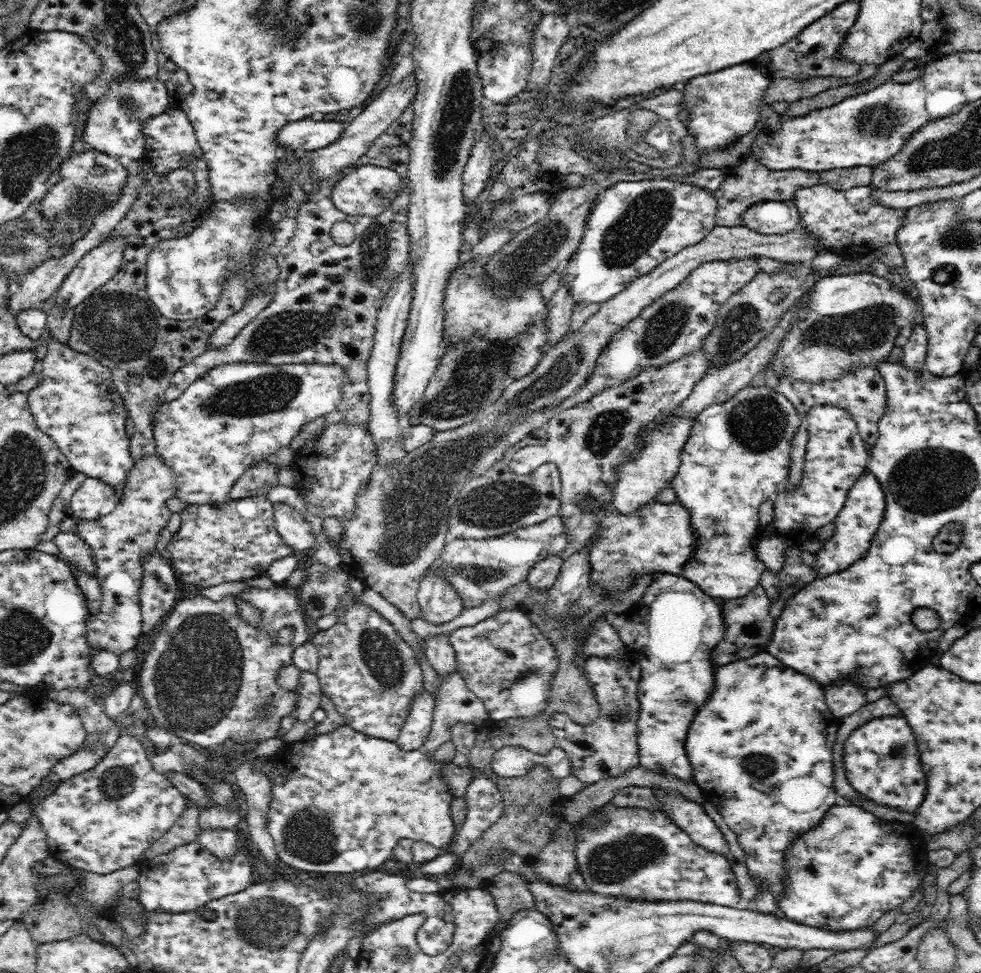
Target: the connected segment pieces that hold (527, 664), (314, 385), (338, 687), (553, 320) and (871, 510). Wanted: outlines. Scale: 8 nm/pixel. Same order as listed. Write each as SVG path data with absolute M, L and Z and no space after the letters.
M521 608L499 612L475 626L458 628L447 639L456 652L457 672L484 703L492 721L536 718L539 712L548 713L551 682L559 669L558 654Z
M229 362L223 365L216 365L214 368L208 370L203 377L198 377L188 389L180 394L174 400L163 401L156 407L156 410L151 414L151 424L153 425L154 444L157 456L163 460L166 466L171 468L173 476L175 476L175 497L186 502L188 505L196 504L220 504L230 497L230 490L236 484L236 480L248 470L248 468L256 466L262 460L266 460L268 456L280 452L280 448L288 448L289 444L296 434L304 428L308 422L316 420L322 416L326 416L332 412L337 406L337 402L341 400L342 386L348 382L343 368L337 364L324 365L324 364L287 364L287 365L272 365L262 364L255 362Z
M360 600L346 608L332 628L311 635L310 641L316 646L321 657L316 672L321 689L334 702L335 708L344 718L345 725L367 736L394 742L407 720L412 702L425 689L423 670L413 647L404 641L396 628L376 609Z
M561 281L560 286L547 300L546 307L548 307L548 322L546 322L548 342L544 350L558 342L571 329L570 319L575 307L574 297L564 281Z
M864 472L849 490L846 502L833 522L835 528L832 538L824 541L820 550L815 554L812 569L816 569L816 577L839 573L862 558L867 553L871 540L879 529L884 511L885 498L880 483L871 472Z

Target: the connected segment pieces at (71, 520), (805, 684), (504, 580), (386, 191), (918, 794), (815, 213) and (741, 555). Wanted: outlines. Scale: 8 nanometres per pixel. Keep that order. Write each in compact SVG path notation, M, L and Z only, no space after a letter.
M73 471L72 475L64 483L60 494L52 503L48 513L47 529L40 534L40 541L53 540L54 536L60 532L77 532L77 519L71 507L71 498L77 489L87 478L87 474Z
M767 651L756 656L750 656L739 662L732 662L725 666L715 668L714 686L712 694L704 702L700 712L696 714L692 722L688 735L686 736L685 751L692 763L692 776L695 783L702 789L702 796L706 802L712 803L714 808L722 815L724 822L736 833L740 848L744 851L748 874L758 882L760 887L768 886L770 890L781 895L781 888L784 887L784 880L788 878L789 868L786 868L786 850L795 838L800 838L800 834L816 828L820 824L820 818L832 808L836 802L834 798L838 796L834 788L834 755L833 748L836 744L837 733L841 726L841 718L835 717L828 708L825 691L817 682L808 678L791 667L785 666L780 660L771 656Z
M557 515L547 521L516 529L494 538L458 538L445 543L443 551L427 572L436 572L458 592L462 607L480 607L491 598L502 597L510 588L526 582L536 562L561 554L568 544L563 520Z
M364 165L360 168L350 168L337 177L333 184L332 200L336 208L350 216L376 216L382 214L392 198L400 192L401 177L396 171L387 167Z
M901 714L874 718L856 728L844 741L843 765L850 784L876 804L913 813L924 800L927 777L917 755L912 727Z
M820 183L816 184L816 186L810 186L810 188L798 189L792 199L800 213L799 224L804 229L808 229L810 233L818 235L825 250L838 253L842 258L855 258L857 254L866 256L873 253L880 246L898 244L896 233L903 221L905 210L898 210L880 205L879 203L872 203L870 198L872 189L872 186L856 186L850 190L836 190L828 184Z
M759 381L746 386L727 401L711 404L697 414L680 454L678 472L669 484L677 501L688 510L695 534L695 547L684 565L682 576L696 583L714 600L743 598L759 586L765 565L752 547L752 536L763 523L758 514L759 506L765 499L773 499L777 492L786 489L792 464L792 440L802 424L802 414L798 409L778 390L770 390L765 385Z

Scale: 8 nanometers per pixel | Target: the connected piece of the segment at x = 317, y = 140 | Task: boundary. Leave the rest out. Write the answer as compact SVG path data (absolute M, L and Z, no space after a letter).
M307 117L282 128L277 137L278 149L291 148L300 156L304 151L326 148L340 138L345 128L342 122L315 122Z

